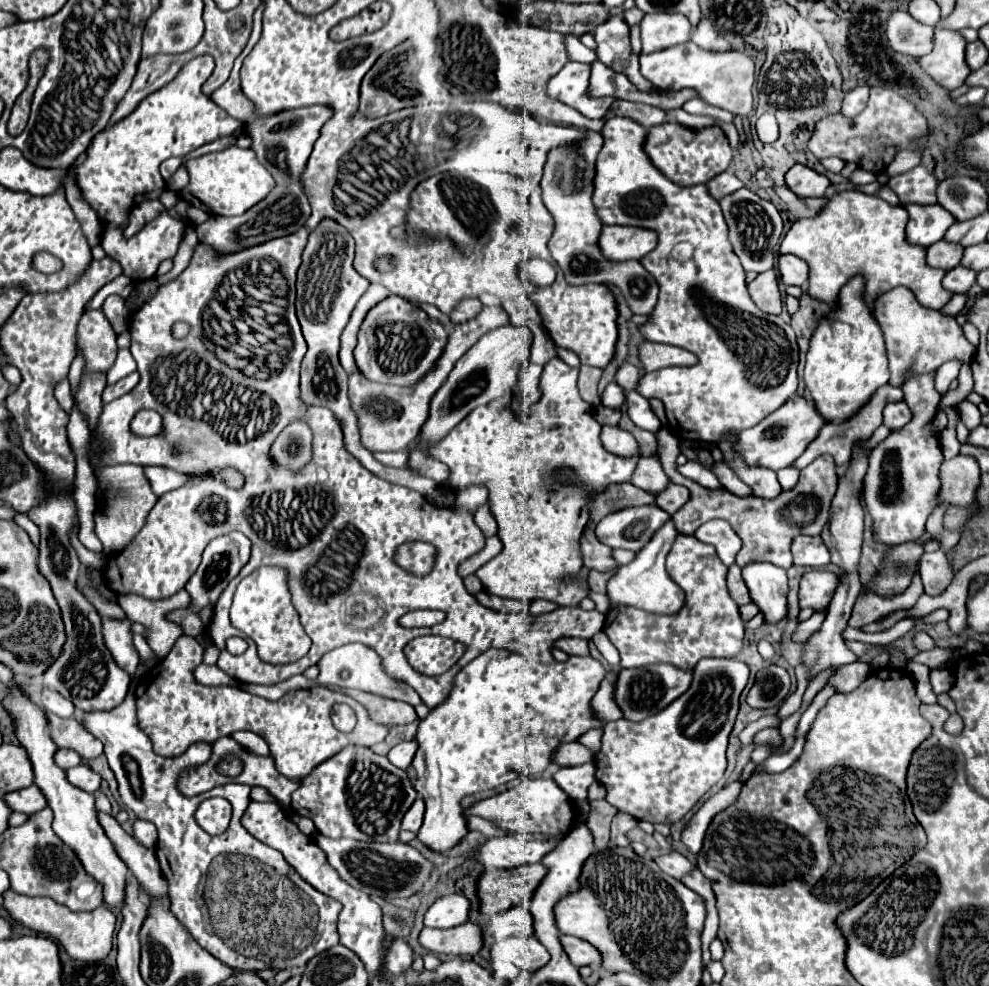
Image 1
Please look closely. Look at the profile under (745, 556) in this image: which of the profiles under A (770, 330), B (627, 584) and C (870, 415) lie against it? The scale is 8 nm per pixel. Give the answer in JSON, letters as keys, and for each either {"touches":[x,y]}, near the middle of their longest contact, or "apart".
{"A":{"touches":[766,498]},"B":{"touches":[674,525]},"C":{"touches":[823,455]}}

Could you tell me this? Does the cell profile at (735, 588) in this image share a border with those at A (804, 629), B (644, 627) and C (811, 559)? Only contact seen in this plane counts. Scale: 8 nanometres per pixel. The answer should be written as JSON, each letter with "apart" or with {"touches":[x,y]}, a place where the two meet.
{"A":"apart","B":{"touches":[728,590]},"C":"apart"}

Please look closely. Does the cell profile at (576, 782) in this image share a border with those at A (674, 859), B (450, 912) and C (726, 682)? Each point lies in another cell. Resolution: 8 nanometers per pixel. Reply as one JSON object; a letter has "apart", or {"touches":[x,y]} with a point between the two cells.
{"A":"apart","B":"apart","C":{"touches":[595,769]}}

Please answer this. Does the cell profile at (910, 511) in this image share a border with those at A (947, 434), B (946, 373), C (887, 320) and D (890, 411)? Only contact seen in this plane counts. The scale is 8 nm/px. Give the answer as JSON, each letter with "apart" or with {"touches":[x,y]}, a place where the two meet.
{"A":{"touches":[941,447]},"B":{"touches":[934,386]},"C":{"touches":[915,374]},"D":{"touches":[910,418]}}

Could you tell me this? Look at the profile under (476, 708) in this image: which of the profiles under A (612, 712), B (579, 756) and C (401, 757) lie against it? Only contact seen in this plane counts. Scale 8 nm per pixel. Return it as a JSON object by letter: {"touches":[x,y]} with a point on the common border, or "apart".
{"A":{"touches":[591,701]},"B":{"touches":[559,747]},"C":{"touches":[415,751]}}

